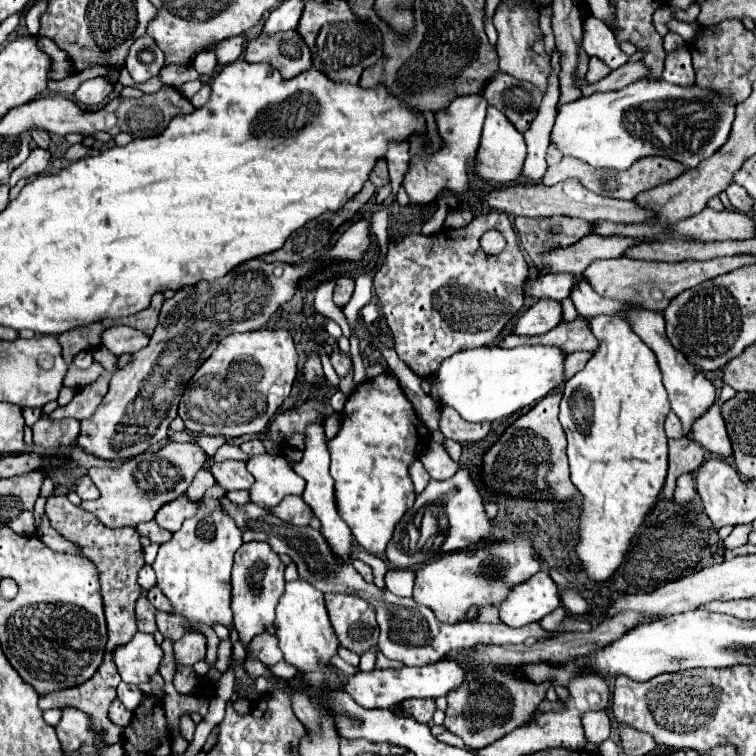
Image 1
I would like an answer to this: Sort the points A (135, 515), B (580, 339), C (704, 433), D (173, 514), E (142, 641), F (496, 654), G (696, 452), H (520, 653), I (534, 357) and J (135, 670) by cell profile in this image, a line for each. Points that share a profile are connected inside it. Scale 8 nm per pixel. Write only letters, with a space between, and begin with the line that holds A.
A
B
C
D
E J
F H
G
I

